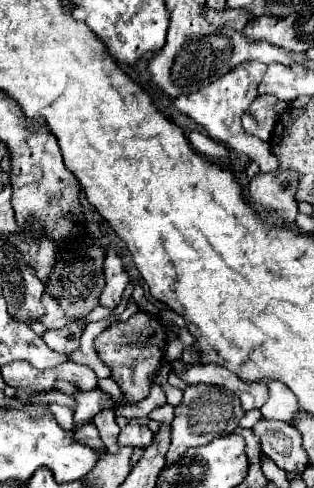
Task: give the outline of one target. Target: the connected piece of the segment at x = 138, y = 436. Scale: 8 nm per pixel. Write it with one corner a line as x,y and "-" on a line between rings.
126,425
122,427
118,435
120,445
132,445
132,447
148,447
154,439
154,433
146,425

